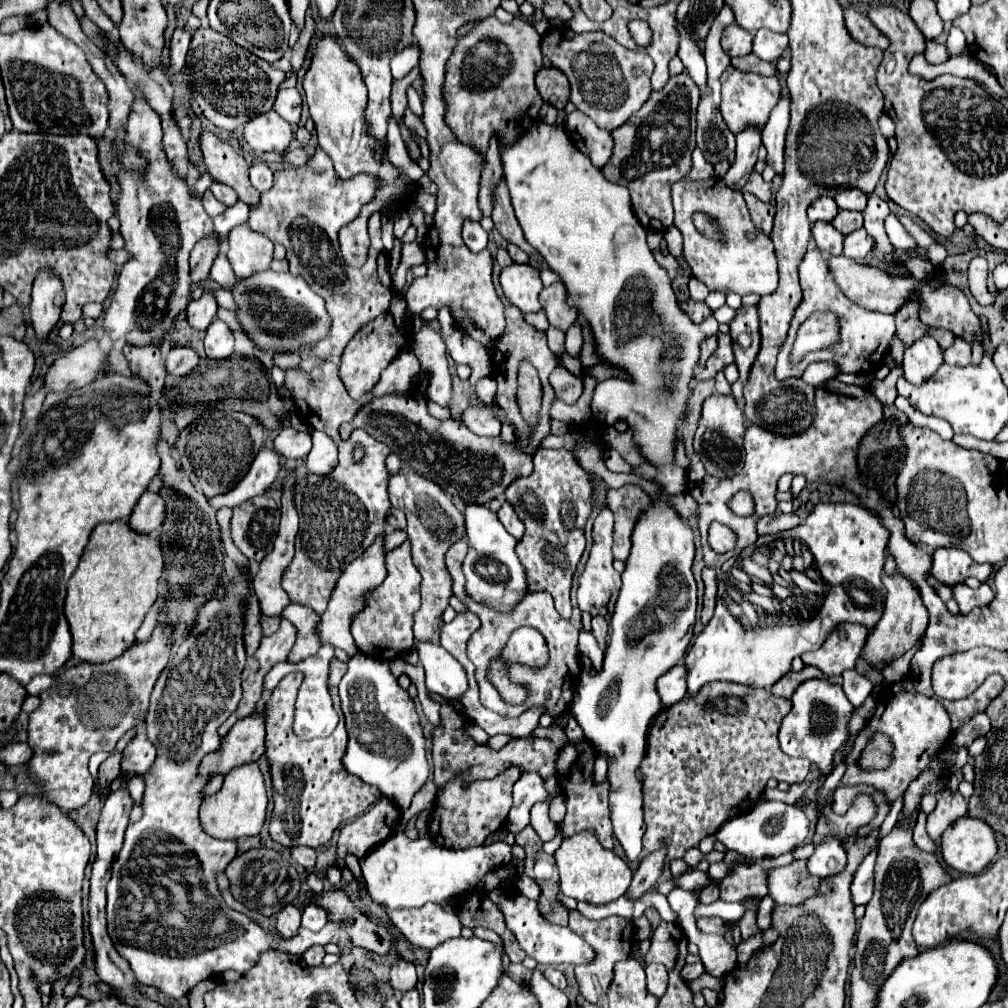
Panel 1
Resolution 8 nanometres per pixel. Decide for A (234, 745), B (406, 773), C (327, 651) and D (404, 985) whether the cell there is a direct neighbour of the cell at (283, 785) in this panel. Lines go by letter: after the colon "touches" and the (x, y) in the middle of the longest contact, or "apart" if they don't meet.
A: touches (266, 732)
B: touches (356, 775)
C: touches (294, 708)
D: apart

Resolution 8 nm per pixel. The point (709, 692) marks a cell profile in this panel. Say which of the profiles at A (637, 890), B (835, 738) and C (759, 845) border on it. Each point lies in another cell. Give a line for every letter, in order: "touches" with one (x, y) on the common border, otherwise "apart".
A: touches (657, 850)
B: touches (778, 739)
C: touches (737, 815)

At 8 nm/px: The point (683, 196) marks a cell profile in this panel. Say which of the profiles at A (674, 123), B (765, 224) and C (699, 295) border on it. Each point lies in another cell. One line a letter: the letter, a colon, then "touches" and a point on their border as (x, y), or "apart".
A: touches (670, 193)
B: touches (751, 218)
C: touches (702, 281)

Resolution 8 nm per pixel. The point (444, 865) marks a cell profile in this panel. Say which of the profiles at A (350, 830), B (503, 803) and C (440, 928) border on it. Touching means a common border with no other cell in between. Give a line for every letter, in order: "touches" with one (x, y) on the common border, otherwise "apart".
A: touches (374, 848)
B: touches (464, 847)
C: touches (409, 907)

